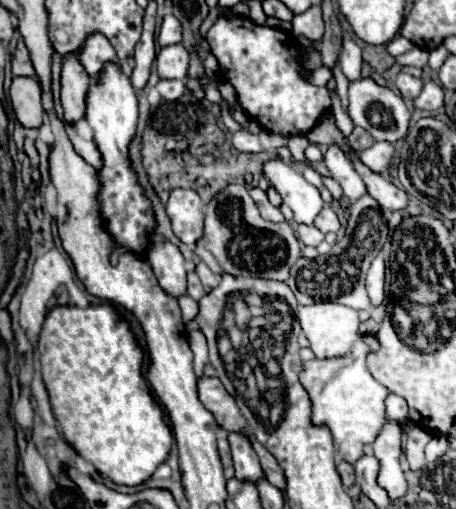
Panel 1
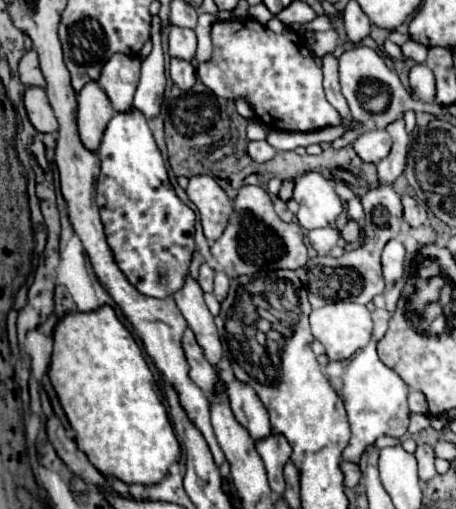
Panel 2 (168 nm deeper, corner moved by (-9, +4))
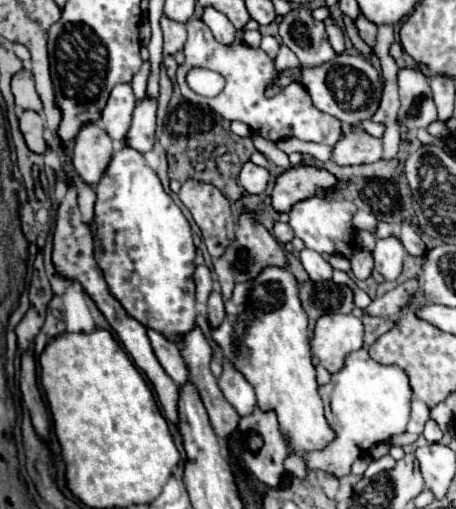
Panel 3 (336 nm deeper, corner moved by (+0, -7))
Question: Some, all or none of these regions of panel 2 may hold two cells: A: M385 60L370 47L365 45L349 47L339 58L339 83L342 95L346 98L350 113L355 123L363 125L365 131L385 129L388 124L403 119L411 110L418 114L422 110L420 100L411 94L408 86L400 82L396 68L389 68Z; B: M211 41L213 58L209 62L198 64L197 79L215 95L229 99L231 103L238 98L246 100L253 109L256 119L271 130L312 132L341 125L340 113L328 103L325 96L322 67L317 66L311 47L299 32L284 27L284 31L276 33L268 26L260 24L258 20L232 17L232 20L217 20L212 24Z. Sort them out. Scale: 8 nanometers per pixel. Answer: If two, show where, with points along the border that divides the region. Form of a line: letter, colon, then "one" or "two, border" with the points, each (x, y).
A: one
B: one

